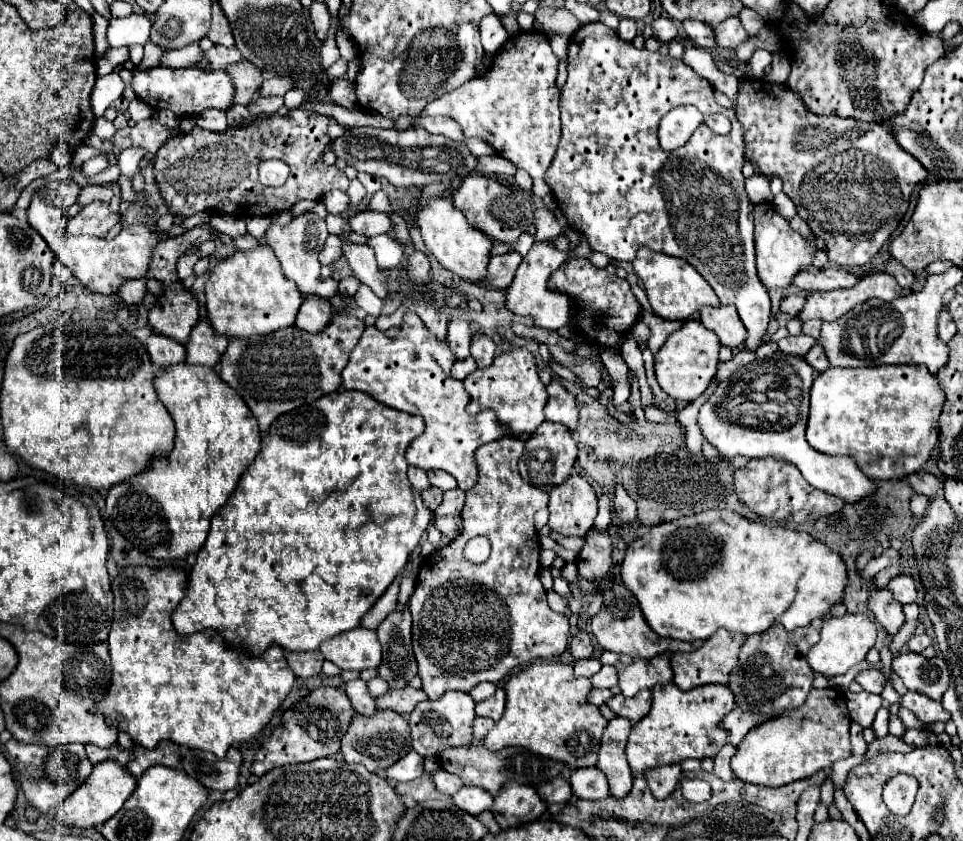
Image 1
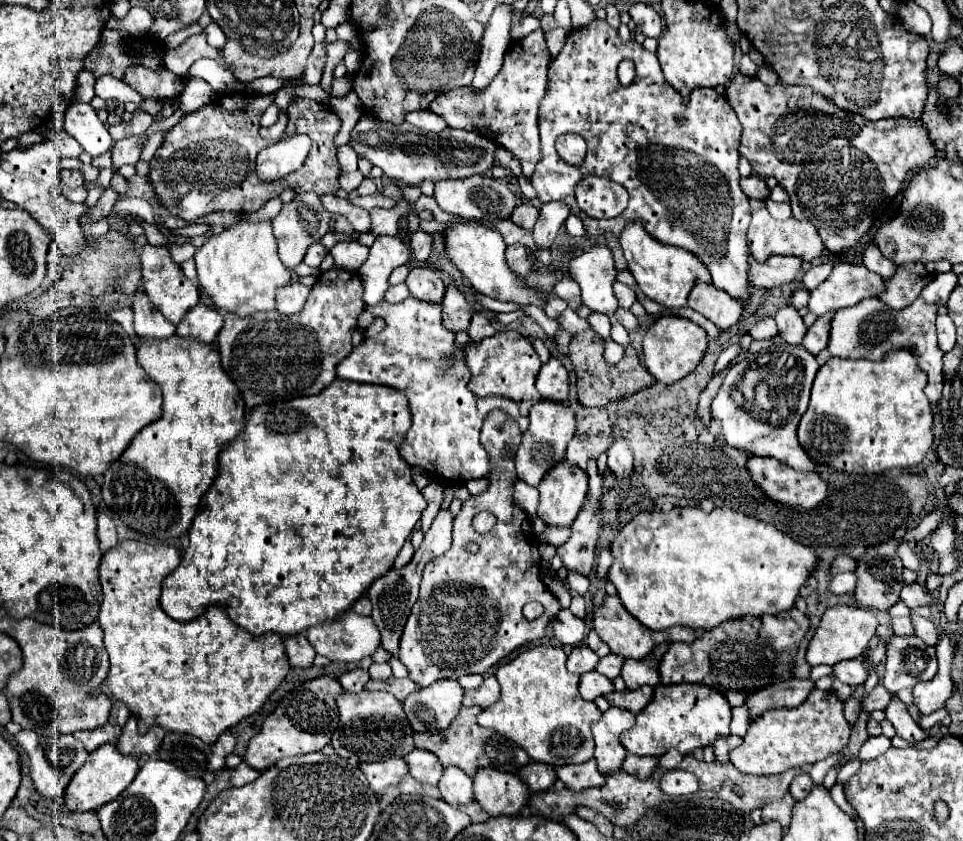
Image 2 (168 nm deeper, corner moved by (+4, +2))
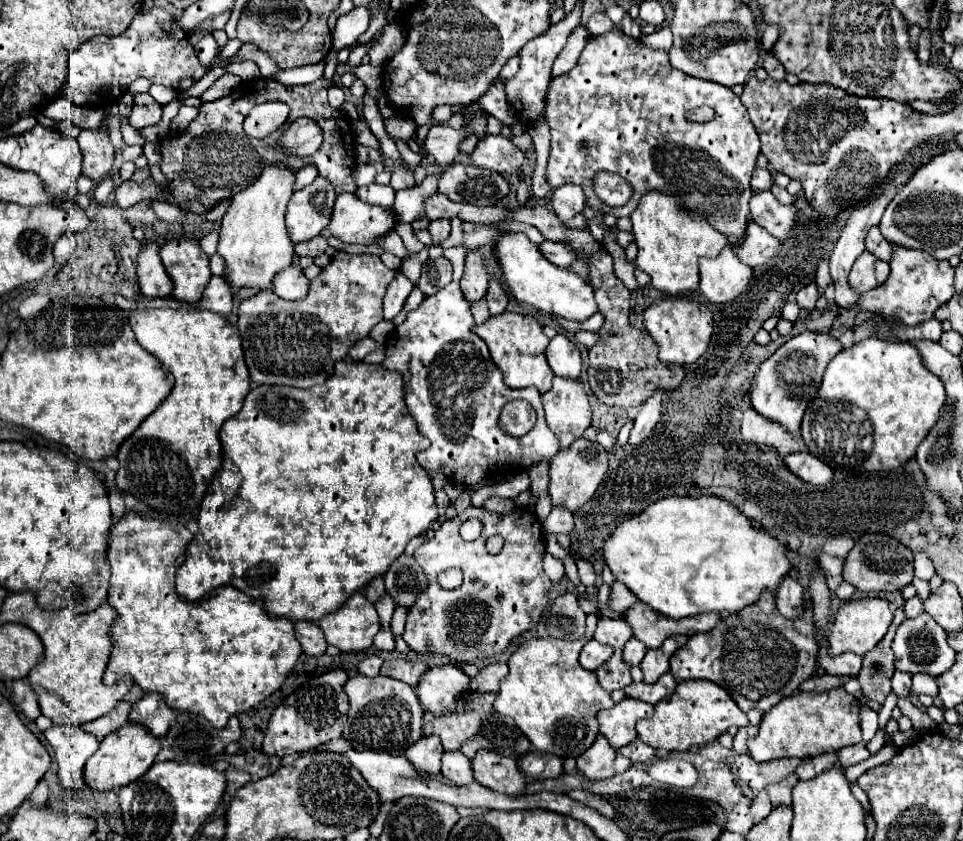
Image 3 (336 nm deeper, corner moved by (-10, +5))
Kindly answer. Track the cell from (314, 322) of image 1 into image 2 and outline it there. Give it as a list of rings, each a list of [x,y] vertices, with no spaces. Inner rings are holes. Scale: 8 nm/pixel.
[[[291,281],[289,287],[281,287],[281,291],[277,291],[277,311],[283,315],[299,313],[307,301],[307,295],[309,287],[299,281]]]

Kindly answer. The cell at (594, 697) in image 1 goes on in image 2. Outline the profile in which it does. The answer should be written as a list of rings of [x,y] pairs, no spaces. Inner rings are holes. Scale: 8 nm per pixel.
[[[589,671],[585,675],[581,675],[581,683],[579,683],[579,693],[583,699],[587,701],[593,701],[595,697],[599,695],[607,695],[615,691],[613,687],[613,681],[611,679],[605,679],[605,675],[597,673],[597,671]]]

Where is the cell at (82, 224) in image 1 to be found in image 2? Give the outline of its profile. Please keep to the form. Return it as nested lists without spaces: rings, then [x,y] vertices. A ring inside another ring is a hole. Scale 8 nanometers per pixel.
[[[111,187],[105,189],[105,193],[103,193],[101,199],[99,199],[99,203],[89,209],[89,217],[93,217],[93,219],[103,219],[103,215],[107,215],[107,213],[113,209],[113,205],[115,205],[117,199],[119,199],[119,193],[117,193],[115,189],[111,189]]]

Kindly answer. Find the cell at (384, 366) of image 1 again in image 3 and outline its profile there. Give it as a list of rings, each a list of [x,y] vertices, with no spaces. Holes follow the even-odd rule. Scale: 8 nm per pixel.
[[[451,282],[437,294],[427,296],[419,304],[419,308],[407,314],[405,322],[399,324],[389,336],[389,340],[385,342],[387,358],[381,362],[383,368],[397,370],[403,376],[407,408],[417,420],[419,432],[431,440],[431,446],[417,454],[419,464],[425,470],[441,472],[449,480],[455,480],[457,484],[463,484],[463,486],[475,484],[483,478],[503,476],[503,472],[511,472],[517,468],[531,468],[533,464],[541,460],[551,460],[559,450],[555,434],[545,424],[539,390],[537,388],[519,388],[519,390],[507,388],[503,384],[501,372],[495,368],[495,364],[491,364],[487,346],[483,344],[483,340],[479,340],[479,336],[475,336],[473,326],[475,322],[473,322],[469,304],[463,300],[463,292],[459,284]],[[509,400],[527,400],[535,408],[539,422],[533,426],[531,434],[525,434],[523,438],[511,438],[499,430],[497,426],[499,412]]]

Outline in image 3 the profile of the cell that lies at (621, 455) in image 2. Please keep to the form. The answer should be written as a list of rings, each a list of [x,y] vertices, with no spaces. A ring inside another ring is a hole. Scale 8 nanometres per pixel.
[[[657,392],[657,396],[651,396],[639,410],[633,430],[631,430],[631,436],[629,436],[631,446],[639,446],[655,430],[659,416],[661,416],[661,398],[663,398],[663,392]]]

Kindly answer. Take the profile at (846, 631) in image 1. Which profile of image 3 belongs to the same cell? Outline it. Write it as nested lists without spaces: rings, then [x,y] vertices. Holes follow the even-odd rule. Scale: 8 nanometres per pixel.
[[[861,598],[861,600],[843,602],[835,614],[835,622],[831,624],[831,628],[827,632],[829,654],[833,654],[833,656],[843,654],[843,652],[855,652],[861,656],[867,654],[885,636],[891,620],[893,620],[891,606],[889,606],[889,602],[885,602],[881,598]]]

